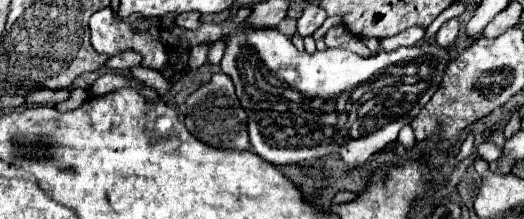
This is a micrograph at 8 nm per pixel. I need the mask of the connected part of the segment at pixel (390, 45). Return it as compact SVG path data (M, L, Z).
M418 26L413 27L408 28L395 36L382 39L380 41L381 50L390 52L391 50L395 50L402 46L410 47L417 45L424 38L425 29Z

